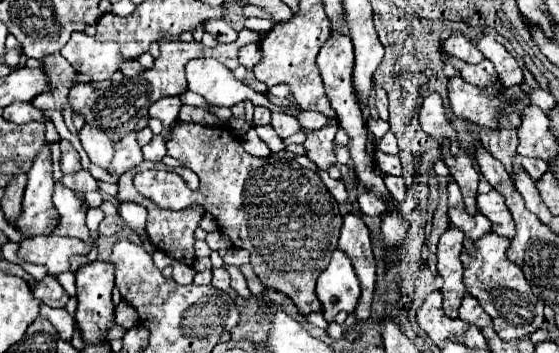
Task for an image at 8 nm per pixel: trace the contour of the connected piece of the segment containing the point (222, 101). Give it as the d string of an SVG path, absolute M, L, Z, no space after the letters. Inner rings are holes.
M193 59L185 67L187 85L191 91L205 97L207 103L217 107L231 107L243 99L249 99L254 106L264 106L272 111L281 111L295 115L295 107L285 111L281 107L275 107L265 95L255 92L246 84L237 81L225 65L221 65L215 59ZM215 91L215 93L213 93ZM245 91L245 93L243 93Z

